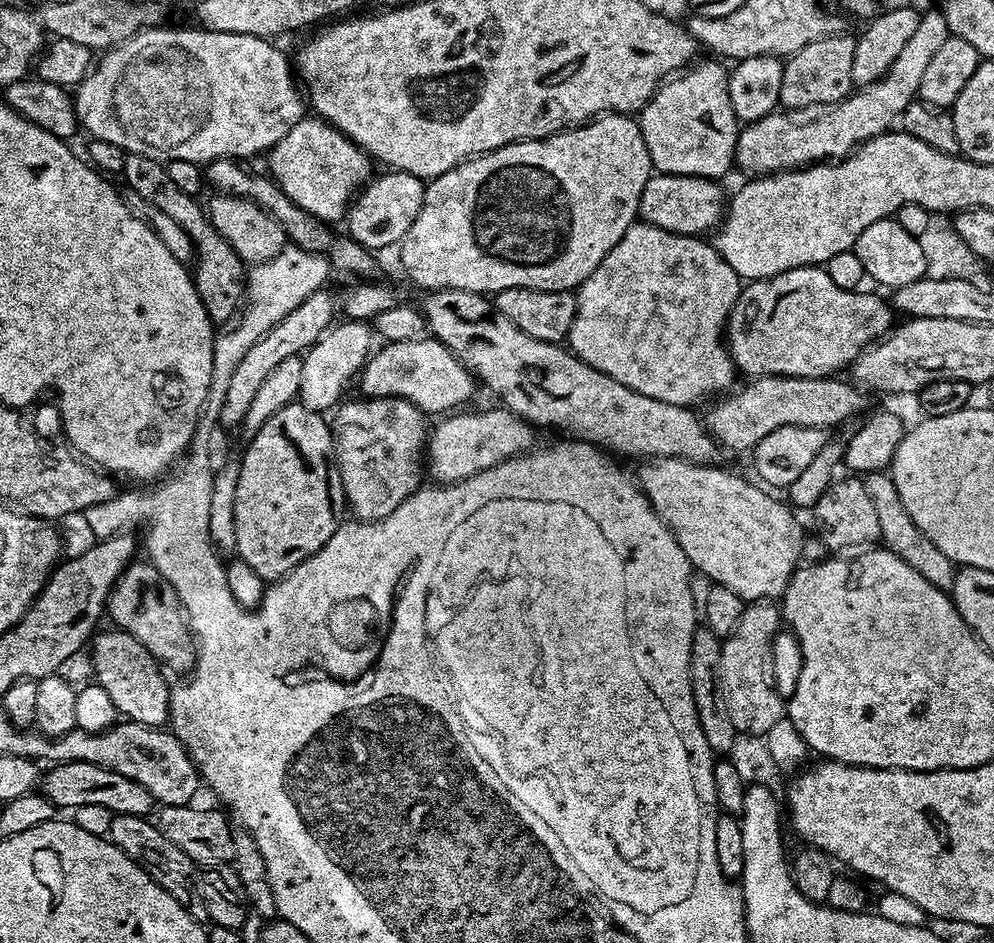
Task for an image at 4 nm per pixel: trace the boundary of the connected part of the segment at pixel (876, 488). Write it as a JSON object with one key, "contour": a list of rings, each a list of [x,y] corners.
{"contour":[[[868,474],[863,477],[863,482],[866,494],[870,494],[870,502],[874,502],[874,510],[878,510],[878,526],[883,547],[889,552],[898,554],[898,558],[902,558],[906,566],[918,570],[918,574],[922,574],[926,582],[945,590],[951,589],[957,569],[952,560],[946,558],[946,554],[942,554],[942,550],[938,550],[938,546],[934,546],[934,542],[930,542],[930,538],[926,538],[922,530],[918,530],[918,526],[914,526],[914,518],[906,514],[906,506],[902,506],[902,498],[898,498],[898,490],[891,475]]]}

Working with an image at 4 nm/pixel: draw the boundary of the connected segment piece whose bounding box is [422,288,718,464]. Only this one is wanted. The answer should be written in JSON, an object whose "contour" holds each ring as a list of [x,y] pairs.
{"contour":[[[438,288],[429,291],[425,296],[428,297],[422,303],[422,311],[424,321],[428,324],[428,332],[442,346],[450,349],[468,367],[473,377],[483,387],[485,384],[500,399],[497,401],[503,407],[516,416],[521,416],[528,424],[540,430],[557,428],[560,432],[569,432],[577,441],[599,446],[609,453],[617,452],[612,453],[617,457],[641,456],[639,459],[644,462],[662,459],[689,460],[692,464],[712,464],[715,461],[718,445],[705,421],[701,417],[699,420],[692,408],[658,402],[658,398],[646,398],[646,394],[638,394],[630,390],[630,386],[614,382],[610,374],[594,370],[594,366],[573,356],[567,347],[530,338],[530,334],[518,330],[518,326],[514,326],[514,322],[510,322],[506,314],[498,311],[487,295],[457,288]]]}

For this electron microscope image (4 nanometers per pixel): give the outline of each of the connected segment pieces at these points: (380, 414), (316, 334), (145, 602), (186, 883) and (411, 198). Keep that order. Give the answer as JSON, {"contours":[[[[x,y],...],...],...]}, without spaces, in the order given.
{"contours":[[[[400,396],[359,399],[345,399],[335,409],[336,421],[333,419],[330,427],[336,468],[340,471],[347,511],[352,511],[351,515],[357,520],[381,520],[386,518],[386,514],[398,510],[398,506],[402,506],[402,502],[406,502],[406,498],[410,498],[410,494],[414,494],[421,487],[420,475],[423,477],[426,472],[426,416],[410,401],[403,400]]],[[[321,290],[310,294],[302,306],[290,310],[274,330],[270,330],[258,342],[254,342],[253,348],[238,362],[234,375],[230,377],[230,386],[226,389],[226,398],[222,398],[222,410],[220,414],[219,427],[232,428],[243,423],[246,418],[246,410],[250,410],[250,402],[256,397],[261,383],[273,372],[274,366],[278,366],[285,358],[300,356],[314,347],[320,337],[332,327],[338,316],[338,300],[331,296],[328,290]]],[[[150,562],[143,563],[129,564],[120,575],[108,596],[107,619],[112,619],[116,623],[113,625],[119,631],[130,634],[130,638],[138,638],[138,642],[142,642],[142,646],[146,646],[146,650],[150,650],[152,657],[169,673],[191,673],[198,649],[182,602],[174,586],[162,578],[157,568]]],[[[130,814],[113,815],[107,839],[111,840],[114,846],[122,849],[139,868],[146,870],[152,881],[162,886],[162,890],[166,890],[166,894],[177,900],[194,919],[201,922],[208,920],[202,894],[196,885],[198,865],[184,850],[170,842],[170,839],[155,827],[151,819]]],[[[385,171],[385,176],[377,175],[369,179],[363,189],[356,193],[346,212],[347,235],[369,250],[399,245],[406,230],[414,226],[414,218],[424,205],[425,181],[409,172]]]]}

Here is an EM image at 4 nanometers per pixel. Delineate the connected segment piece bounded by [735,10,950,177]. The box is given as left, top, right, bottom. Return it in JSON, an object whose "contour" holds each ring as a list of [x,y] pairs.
{"contour":[[[939,10],[928,13],[925,11],[918,22],[918,30],[914,30],[914,38],[906,42],[906,46],[894,60],[894,66],[890,66],[888,73],[880,80],[876,80],[873,84],[863,85],[859,90],[848,95],[845,100],[838,101],[837,104],[813,104],[806,108],[777,110],[754,124],[744,124],[736,143],[735,167],[741,168],[744,172],[752,172],[748,174],[757,177],[767,176],[774,172],[786,172],[817,162],[836,162],[845,156],[851,156],[859,145],[889,131],[899,121],[906,106],[912,100],[917,99],[922,74],[928,63],[934,59],[934,53],[941,48],[942,42],[948,40],[949,35],[944,13]]]}

